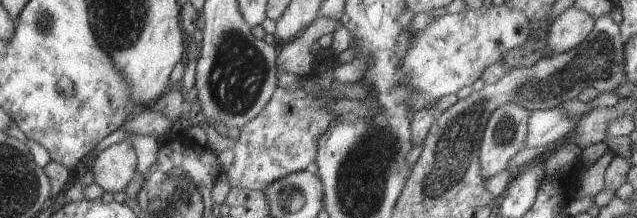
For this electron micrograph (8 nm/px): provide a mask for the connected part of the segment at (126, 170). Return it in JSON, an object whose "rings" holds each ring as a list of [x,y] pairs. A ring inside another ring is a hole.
{"rings":[[[129,140],[121,141],[104,149],[87,169],[93,172],[93,183],[118,198],[136,171],[136,153]]]}

